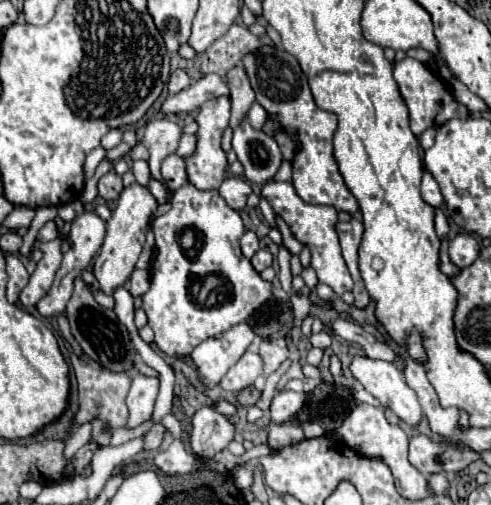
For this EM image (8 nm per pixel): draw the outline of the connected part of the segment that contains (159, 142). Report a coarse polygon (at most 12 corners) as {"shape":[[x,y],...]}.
{"shape":[[170,118],[150,120],[142,144],[150,152],[152,178],[160,180],[160,162],[174,154],[182,128]]}

